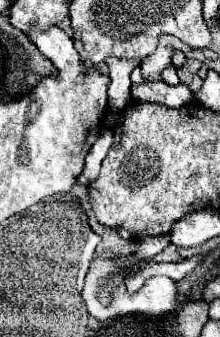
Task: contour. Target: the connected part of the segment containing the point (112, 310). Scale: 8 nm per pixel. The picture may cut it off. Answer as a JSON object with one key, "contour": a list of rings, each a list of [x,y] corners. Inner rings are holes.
{"contour":[[[95,256],[91,262],[91,268],[85,278],[83,286],[83,300],[87,306],[87,312],[95,320],[109,320],[115,316],[125,314],[143,314],[143,316],[165,316],[177,306],[177,292],[171,288],[171,278],[152,277],[135,294],[127,294],[123,284],[123,262],[113,260],[109,256]],[[163,280],[163,282],[161,282]],[[161,286],[161,288],[157,288]],[[165,286],[165,288],[163,288]]]}

